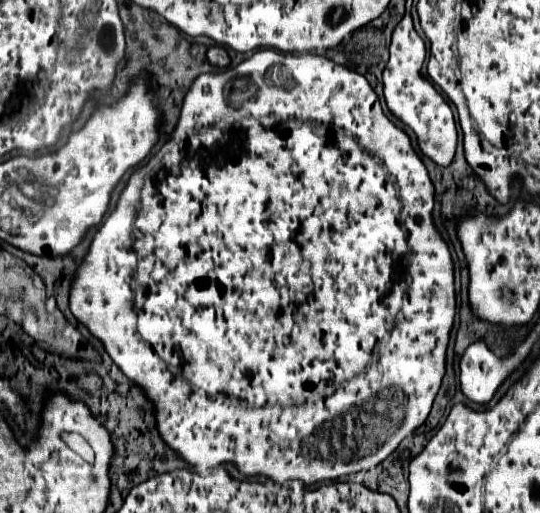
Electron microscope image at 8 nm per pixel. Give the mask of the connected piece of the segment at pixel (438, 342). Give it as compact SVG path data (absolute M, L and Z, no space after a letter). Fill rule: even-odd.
M260 49L236 67L228 67L228 69L214 71L214 73L204 73L192 83L190 91L186 93L186 97L182 101L180 111L182 113L180 113L178 125L172 131L170 139L160 147L160 151L154 157L150 157L150 161L144 167L134 169L134 173L130 175L130 179L124 187L124 191L120 193L116 209L110 213L110 217L94 233L90 249L84 255L82 263L78 265L78 269L74 273L74 279L72 279L72 285L70 285L70 311L72 311L72 315L80 323L84 323L94 337L98 337L102 341L106 353L118 365L118 369L130 381L134 381L138 387L142 387L144 395L154 405L154 419L156 419L158 435L162 437L164 443L168 443L168 447L174 453L178 453L178 457L182 457L188 465L192 465L198 471L206 471L206 469L214 469L214 467L224 465L224 463L232 463L246 477L264 475L274 485L284 487L284 485L288 485L288 481L300 481L304 485L314 485L318 481L328 481L328 479L338 481L344 475L358 473L358 471L368 471L368 469L380 465L384 459L388 459L396 451L396 447L400 445L400 441L404 437L412 435L426 421L426 417L432 409L434 397L440 389L442 377L446 373L446 349L448 349L450 331L452 331L454 315L456 315L454 263L452 263L448 245L442 239L442 235L436 229L434 219L432 219L434 185L430 181L430 175L428 175L420 155L412 147L410 137L384 115L380 99L378 99L378 95L374 93L374 89L370 87L370 83L366 81L364 75L360 75L360 73L356 73L356 71L344 67L344 65L338 65L338 63L330 61L323 55L313 53L296 55L296 53L280 53L280 51L274 51L274 49ZM136 333L140 335L140 339L146 339L148 345L140 345L140 339L136 339ZM360 373L362 373L362 381L350 381L354 375L360 375Z

